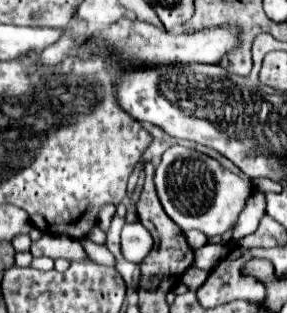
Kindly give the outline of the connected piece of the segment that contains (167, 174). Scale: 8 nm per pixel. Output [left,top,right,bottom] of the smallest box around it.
[155,146,253,236]

